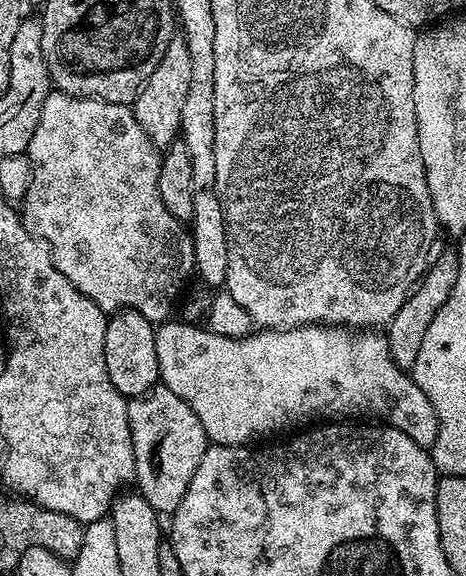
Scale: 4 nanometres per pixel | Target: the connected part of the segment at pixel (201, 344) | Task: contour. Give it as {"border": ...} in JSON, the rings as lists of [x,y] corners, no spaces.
{"border":[[[163,322],[156,327],[155,345],[157,346],[157,366],[159,367],[159,379],[162,387],[173,390],[177,398],[181,398],[201,418],[201,426],[205,430],[208,441],[211,444],[245,444],[250,445],[258,436],[271,436],[274,432],[283,432],[286,428],[298,429],[308,422],[319,422],[324,418],[370,418],[375,422],[387,424],[390,428],[401,430],[417,442],[417,446],[431,449],[437,442],[439,433],[439,423],[437,414],[433,410],[433,402],[425,398],[421,386],[417,386],[414,379],[404,369],[393,362],[389,354],[386,335],[379,330],[352,330],[347,326],[332,326],[330,324],[301,324],[297,328],[265,328],[262,330],[252,330],[246,336],[229,338],[221,334],[213,334],[205,326],[196,326],[191,322],[182,322],[183,324],[171,324],[172,322]]]}

